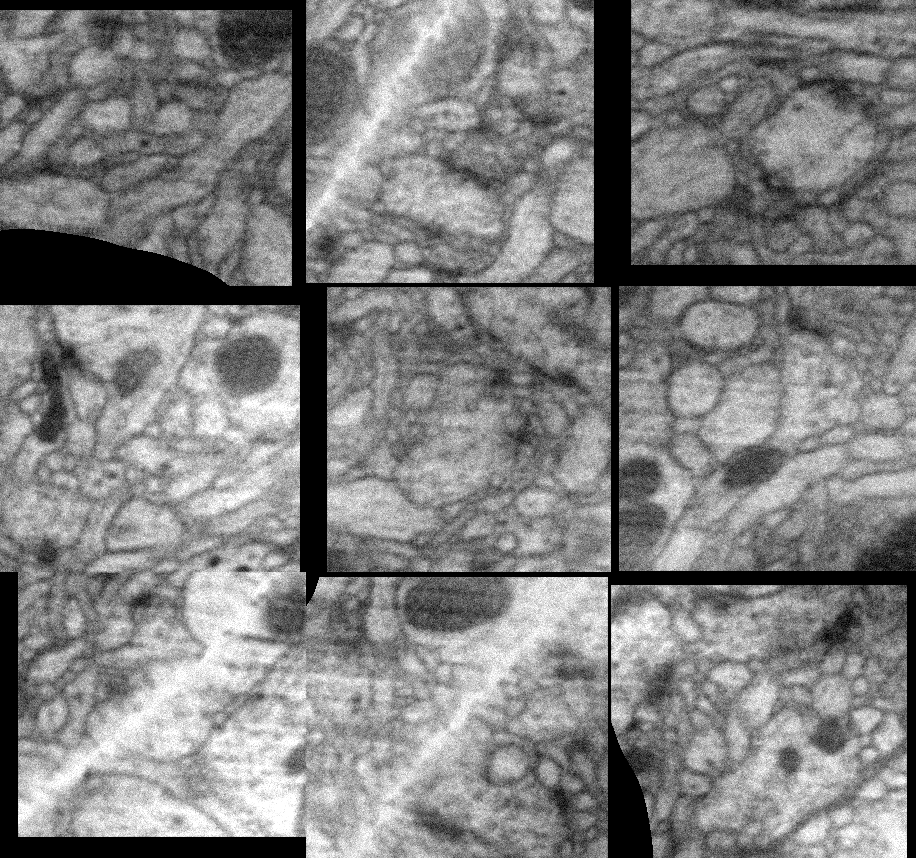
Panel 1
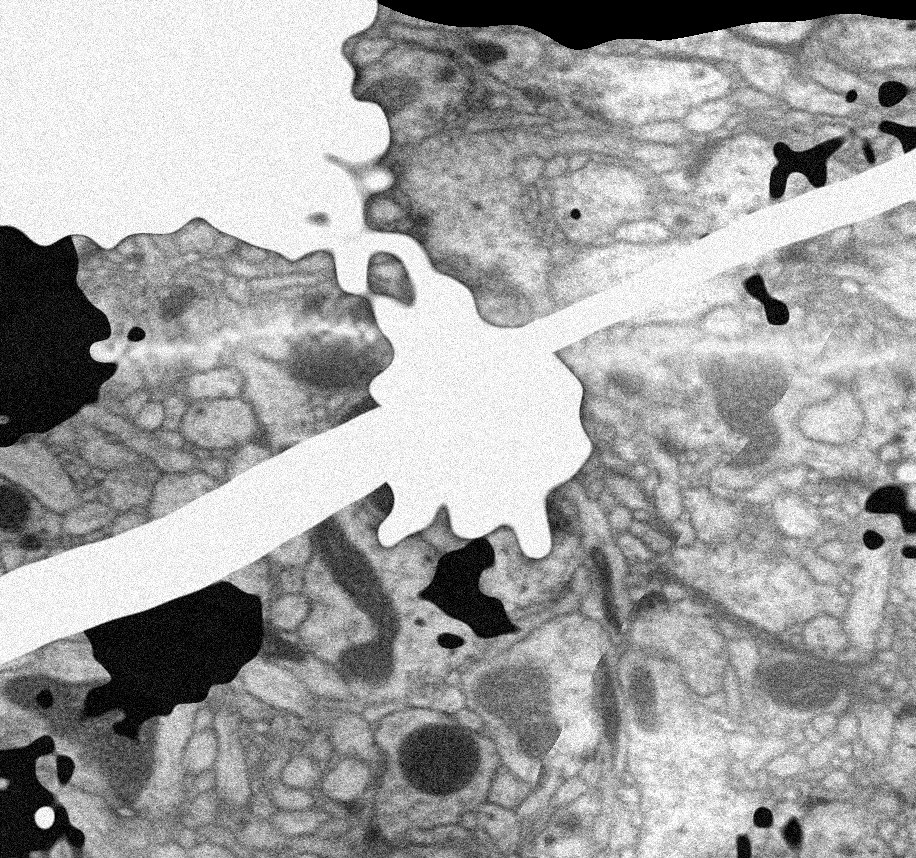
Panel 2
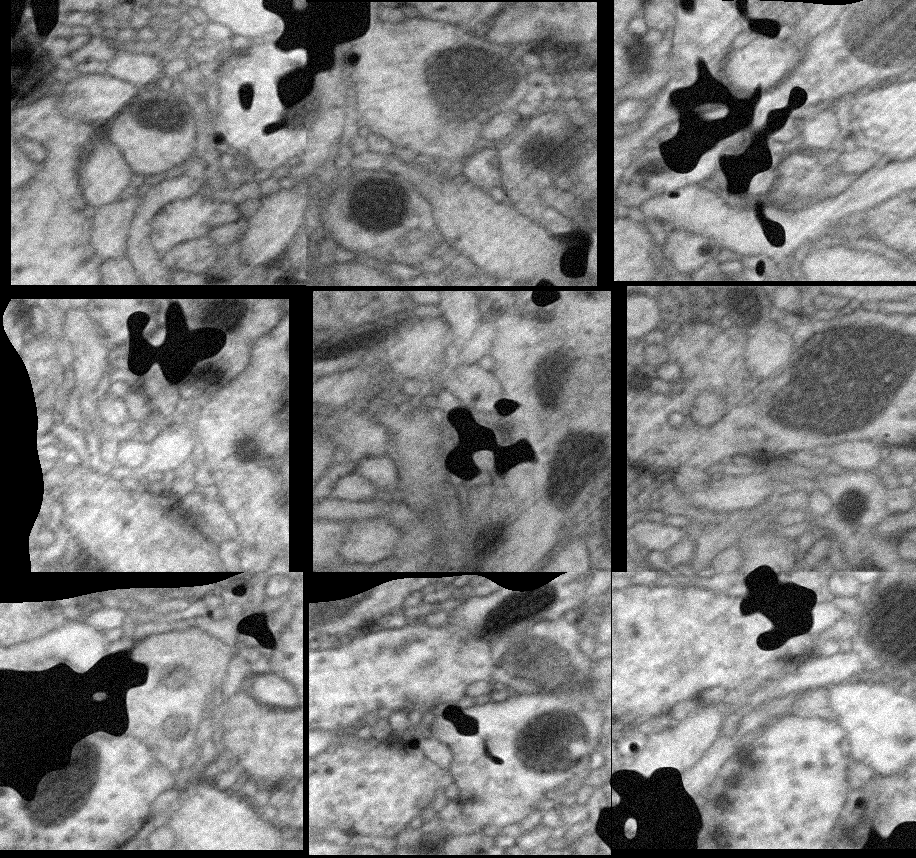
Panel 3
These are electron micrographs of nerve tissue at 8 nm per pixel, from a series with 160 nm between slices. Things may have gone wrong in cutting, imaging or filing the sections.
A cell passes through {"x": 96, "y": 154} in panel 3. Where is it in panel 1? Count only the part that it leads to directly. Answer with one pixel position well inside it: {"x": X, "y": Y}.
{"x": 695, "y": 389}

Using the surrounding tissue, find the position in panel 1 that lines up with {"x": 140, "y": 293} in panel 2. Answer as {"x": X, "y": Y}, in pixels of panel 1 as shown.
{"x": 487, "y": 164}

